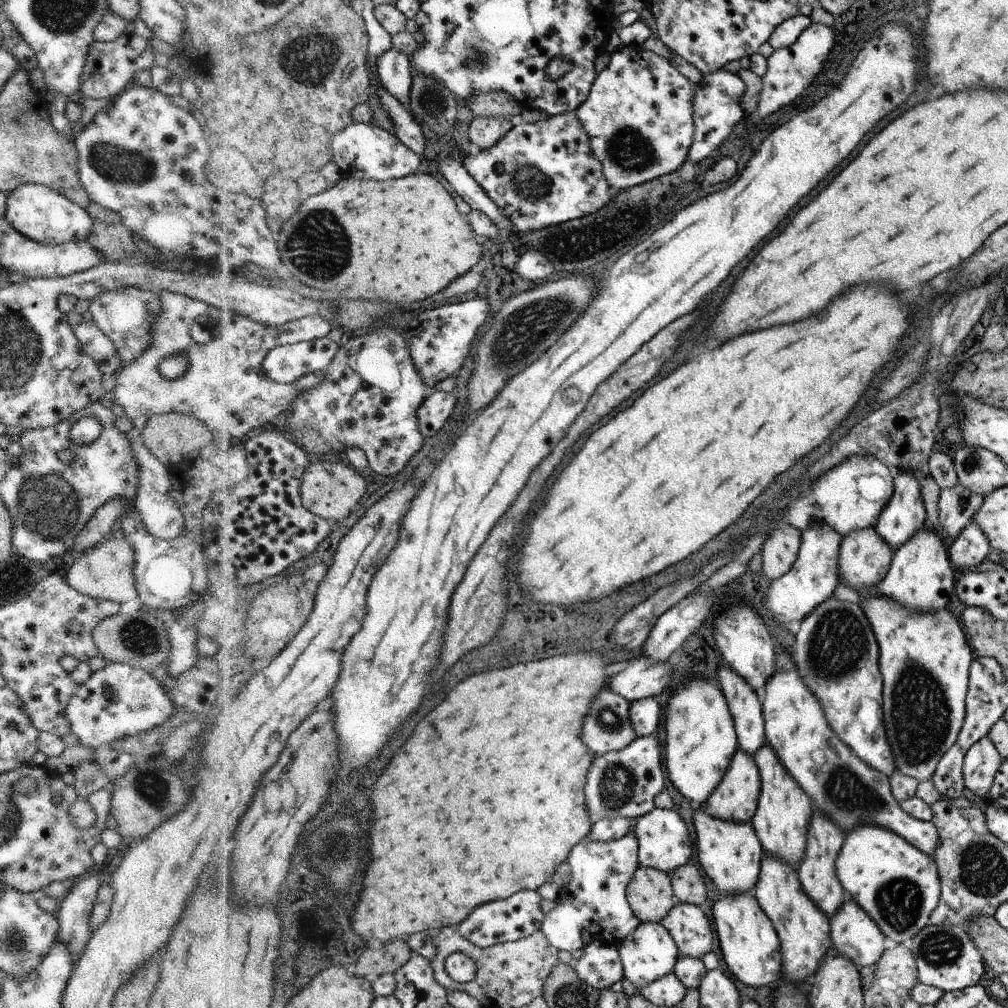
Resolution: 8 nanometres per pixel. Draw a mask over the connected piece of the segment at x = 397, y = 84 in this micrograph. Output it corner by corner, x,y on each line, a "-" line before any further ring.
392,48
378,60
382,83
390,92
412,110
412,89
414,84
413,62
398,48

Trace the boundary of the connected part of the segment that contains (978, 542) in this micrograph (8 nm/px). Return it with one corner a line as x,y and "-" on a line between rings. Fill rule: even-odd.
973,520
958,534
954,542
949,545
952,564
956,566
956,572
976,569
990,552
991,542
988,542
987,534
980,530
980,525

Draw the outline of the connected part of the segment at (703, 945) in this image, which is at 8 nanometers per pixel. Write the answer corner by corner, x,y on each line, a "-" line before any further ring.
679,902
672,906
670,913
660,920
675,939
680,956
702,959
714,948
714,934
710,920
696,904

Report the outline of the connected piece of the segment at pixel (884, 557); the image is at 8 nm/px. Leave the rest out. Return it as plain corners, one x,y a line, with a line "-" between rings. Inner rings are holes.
874,527
860,528
842,536
840,583
854,590
876,586
888,574
892,546

